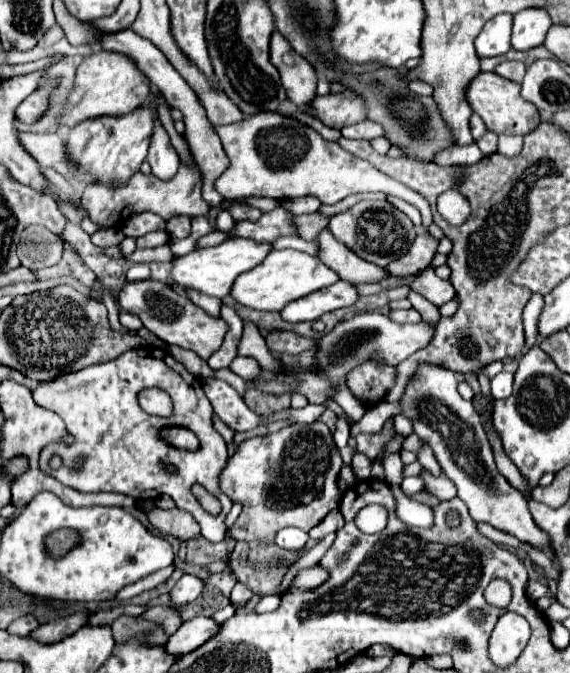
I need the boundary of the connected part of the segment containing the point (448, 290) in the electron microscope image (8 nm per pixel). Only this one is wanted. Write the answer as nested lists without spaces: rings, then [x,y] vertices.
[[[428,267],[422,277],[418,277],[414,283],[412,283],[412,289],[420,295],[424,295],[430,303],[434,303],[436,307],[448,303],[450,299],[454,299],[454,287],[450,287],[450,281],[444,281],[444,279],[438,279],[434,275],[434,269]]]

